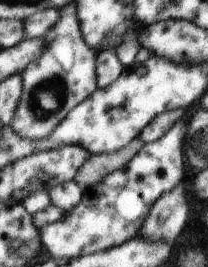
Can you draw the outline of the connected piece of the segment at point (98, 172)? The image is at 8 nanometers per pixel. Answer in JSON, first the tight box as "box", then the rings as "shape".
{"box":[74,138,144,190],"shape":[[[135,138],[128,145],[118,149],[115,153],[91,155],[90,159],[78,169],[74,182],[83,190],[98,185],[106,175],[121,169],[140,149],[144,147],[142,139]]]}

